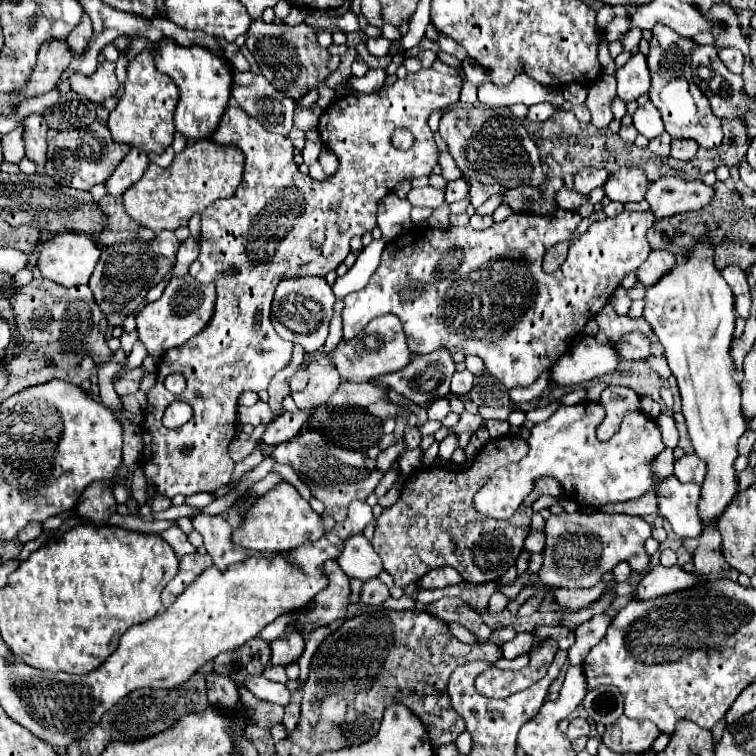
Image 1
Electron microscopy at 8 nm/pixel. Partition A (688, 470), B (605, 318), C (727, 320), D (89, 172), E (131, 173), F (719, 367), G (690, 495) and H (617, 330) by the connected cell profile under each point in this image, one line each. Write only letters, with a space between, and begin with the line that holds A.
A
B H
C F
D
E
G

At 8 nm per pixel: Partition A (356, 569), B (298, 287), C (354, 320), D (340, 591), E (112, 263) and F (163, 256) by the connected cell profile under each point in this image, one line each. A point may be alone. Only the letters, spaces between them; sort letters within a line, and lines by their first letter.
A
B
C
D
E F

